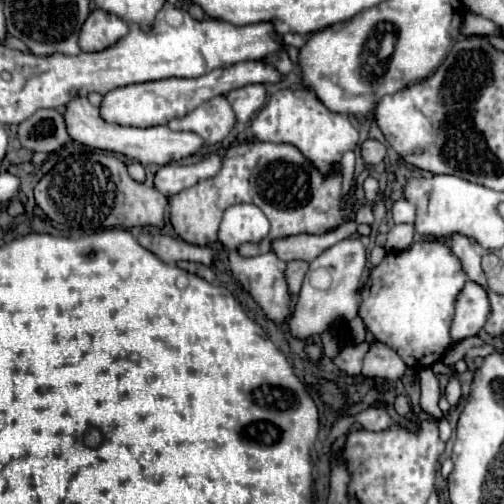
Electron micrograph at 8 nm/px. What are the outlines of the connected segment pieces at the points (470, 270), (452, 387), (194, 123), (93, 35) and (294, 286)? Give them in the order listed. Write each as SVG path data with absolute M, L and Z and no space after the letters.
M461 234L451 236L451 250L459 258L467 278L471 282L477 282L479 286L483 286L487 290L487 280L485 280L485 274L481 270L481 258L487 254L487 250L483 250L475 240L461 236Z
M449 380L447 388L445 388L445 398L449 400L451 408L455 408L459 404L459 400L461 400L461 386L459 386L457 380Z
M225 96L211 98L185 118L175 118L169 122L171 130L193 132L205 142L205 146L221 142L231 132L233 126L235 126L235 114Z
M93 10L85 20L79 34L79 46L83 52L97 52L113 46L129 32L129 26L121 22L115 14L105 10Z
M293 260L293 262L287 264L287 284L289 284L291 294L297 294L299 292L307 268L309 268L309 264L303 262L303 260Z

